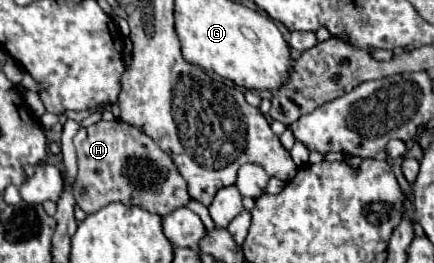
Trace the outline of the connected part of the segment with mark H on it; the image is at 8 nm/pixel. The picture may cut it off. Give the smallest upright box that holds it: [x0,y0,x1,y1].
[74,120,190,216]

